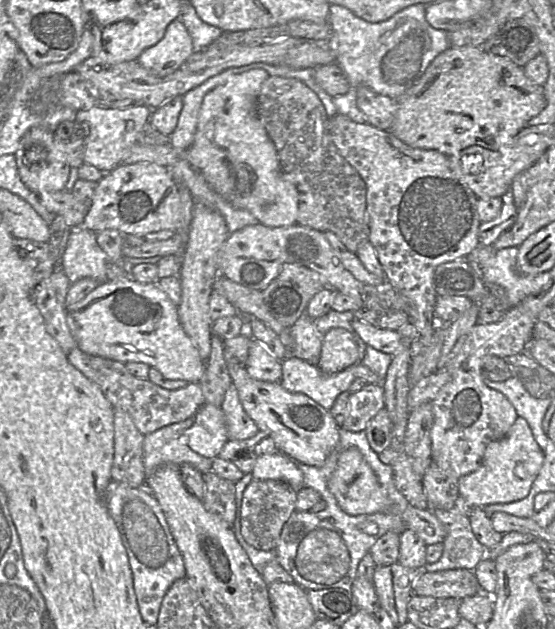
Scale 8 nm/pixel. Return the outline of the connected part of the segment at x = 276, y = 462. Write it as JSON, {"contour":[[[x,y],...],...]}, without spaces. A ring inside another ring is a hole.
{"contour":[[[280,451],[256,459],[250,473],[255,480],[280,480],[297,492],[304,487],[304,476],[297,463]]]}

